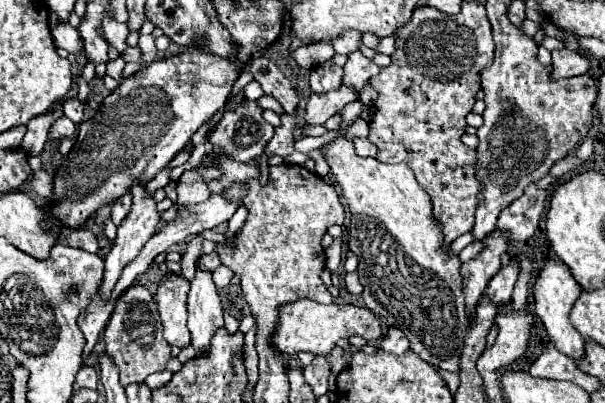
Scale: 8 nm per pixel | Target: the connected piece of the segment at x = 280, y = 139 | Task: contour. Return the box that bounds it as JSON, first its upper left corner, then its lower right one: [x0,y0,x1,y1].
[265,114,297,158]

